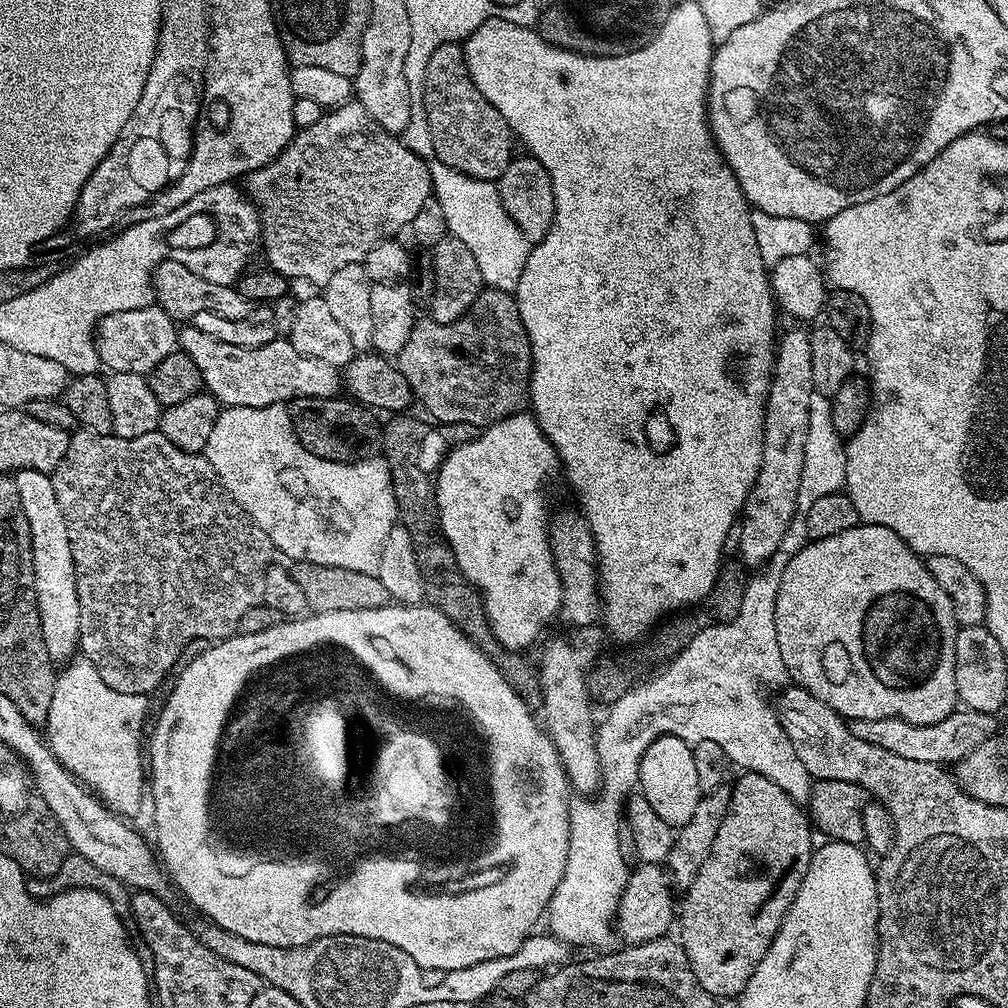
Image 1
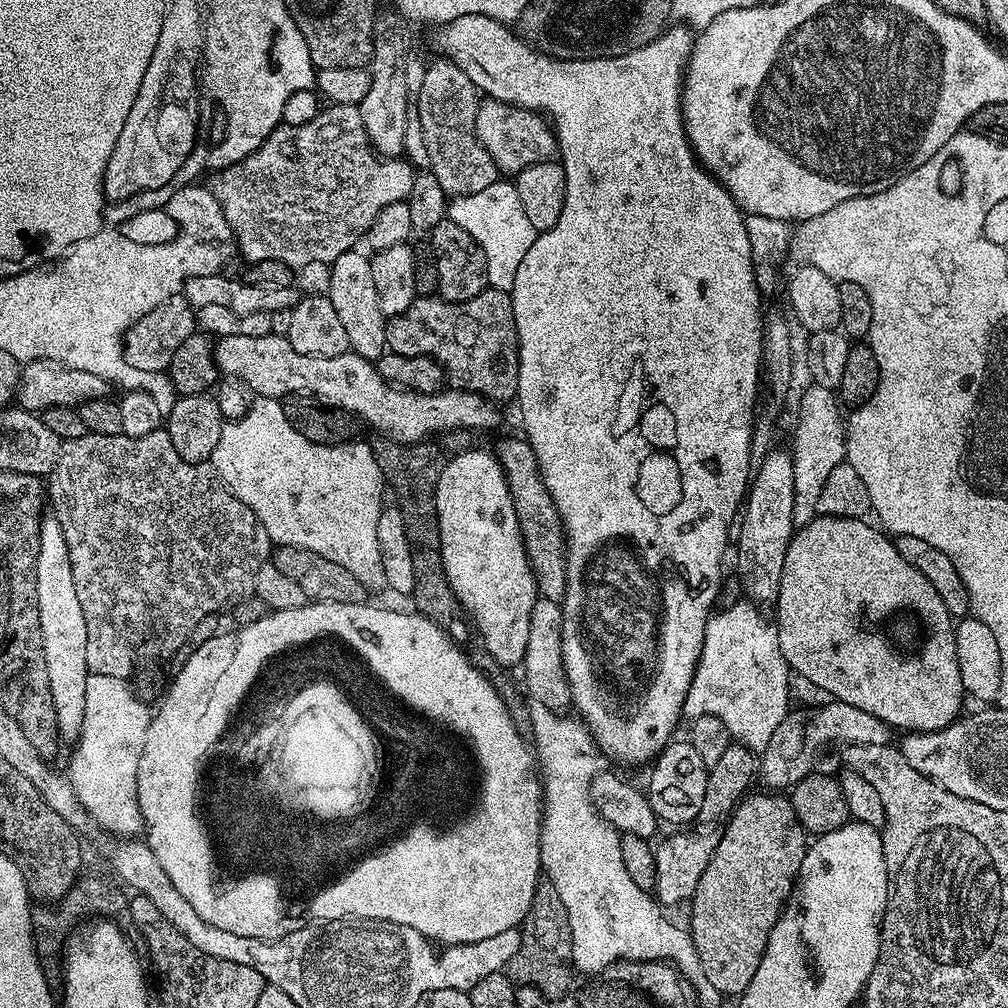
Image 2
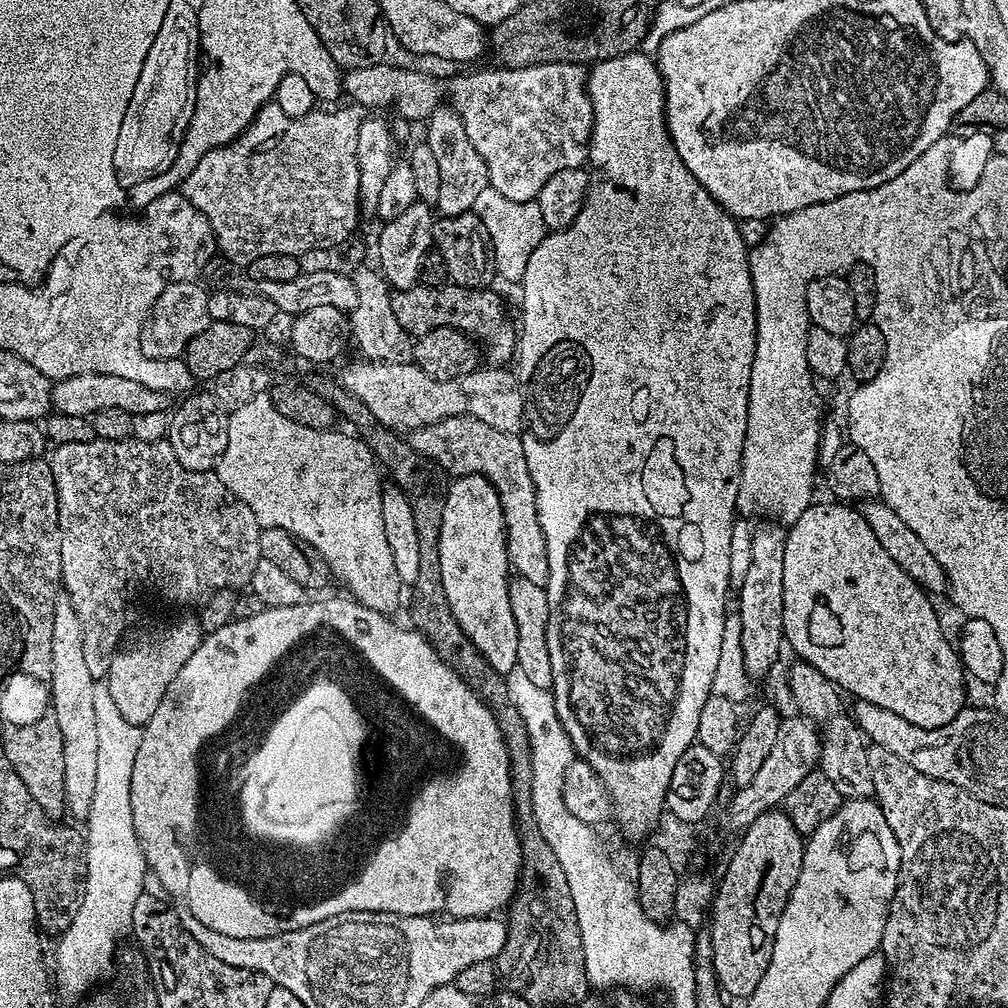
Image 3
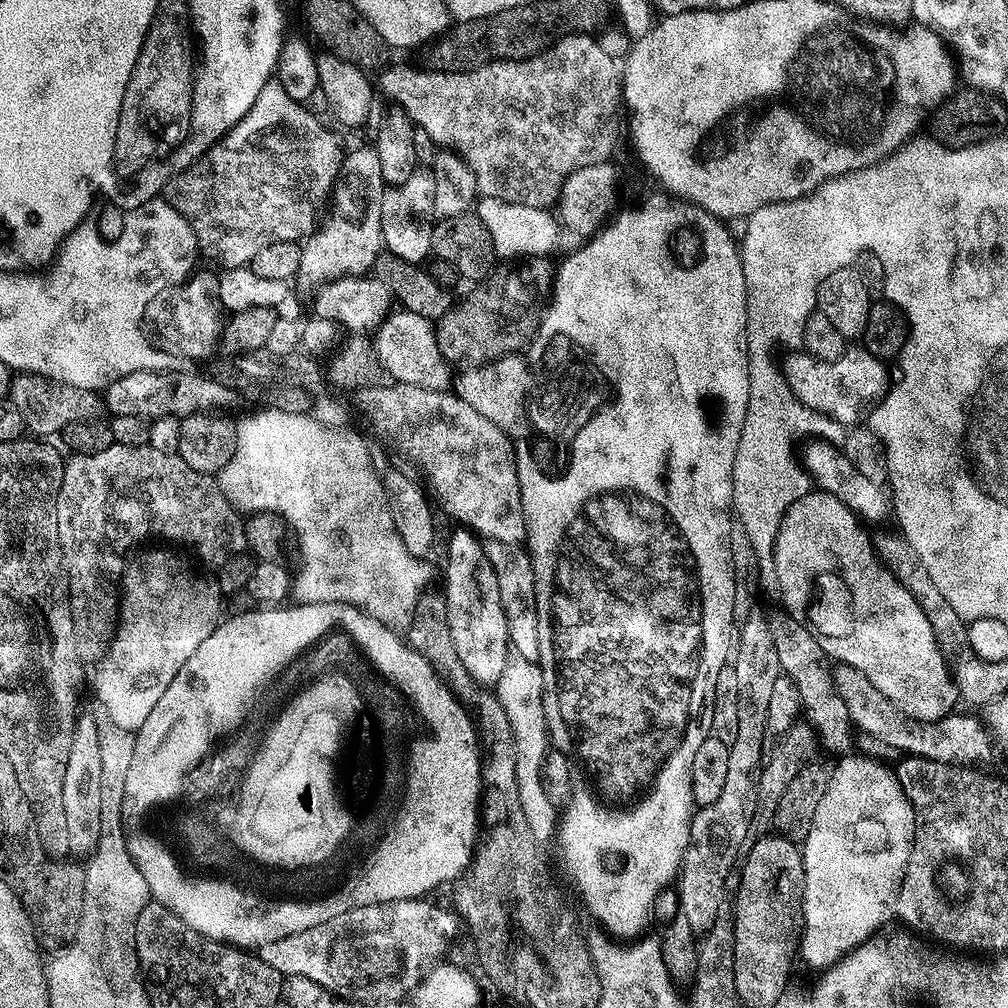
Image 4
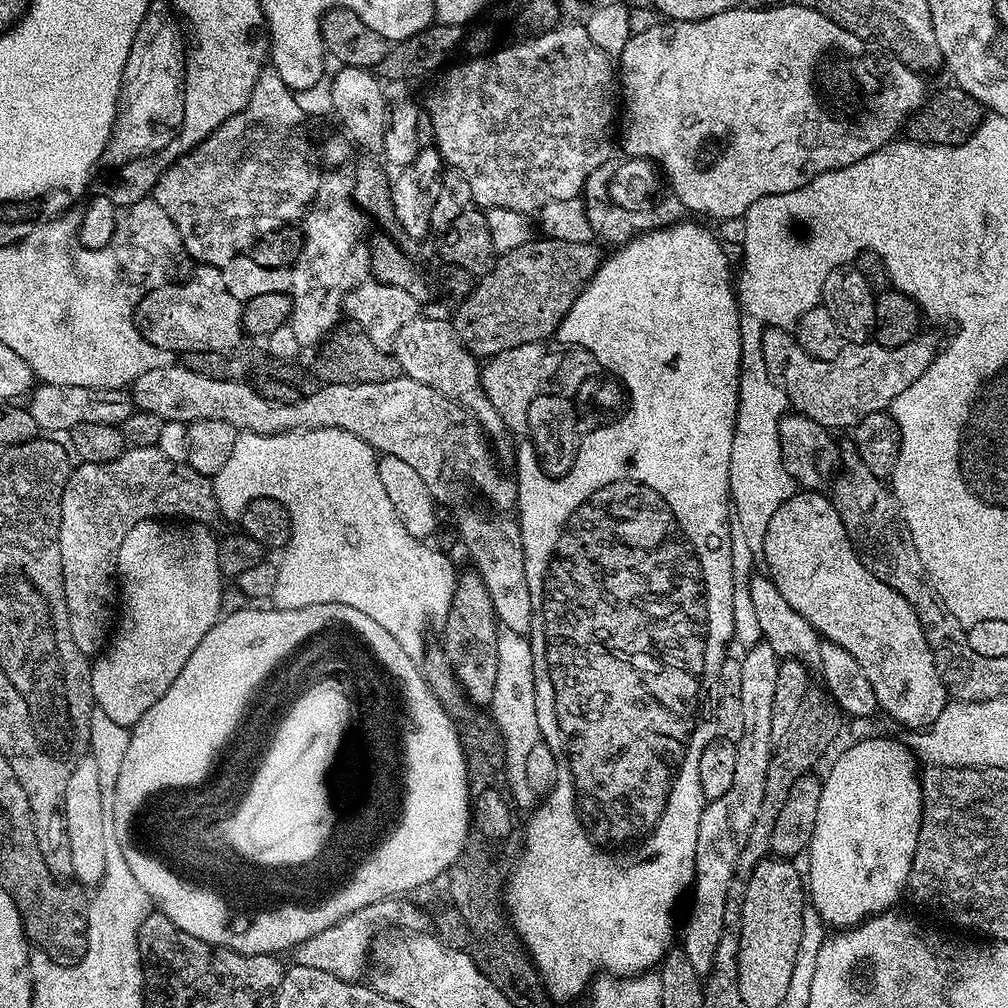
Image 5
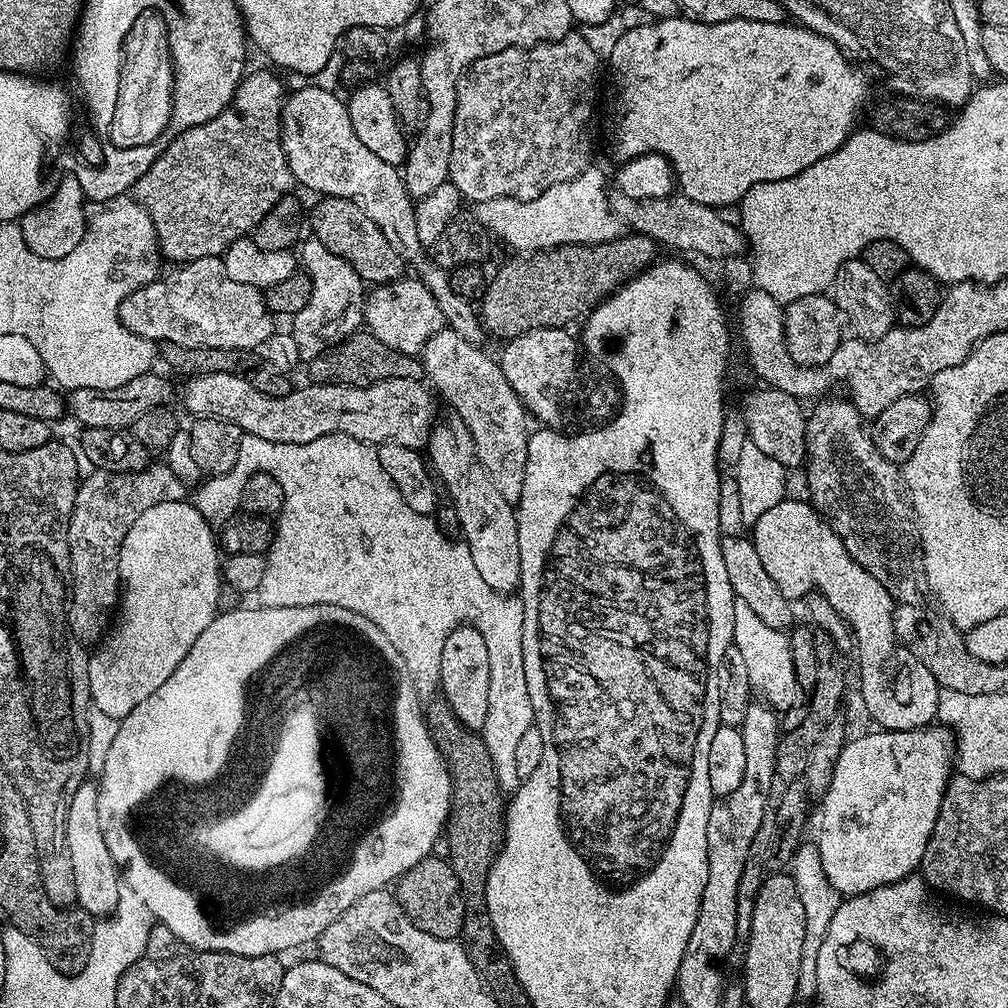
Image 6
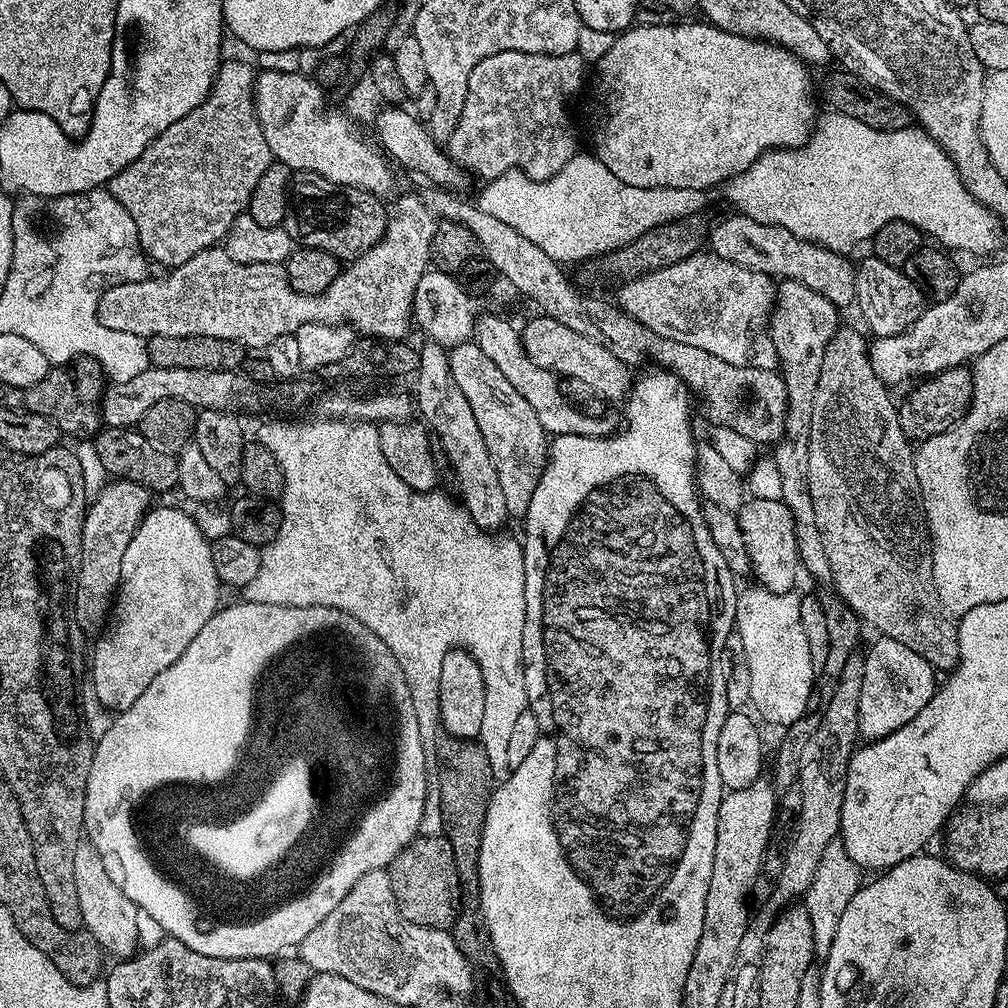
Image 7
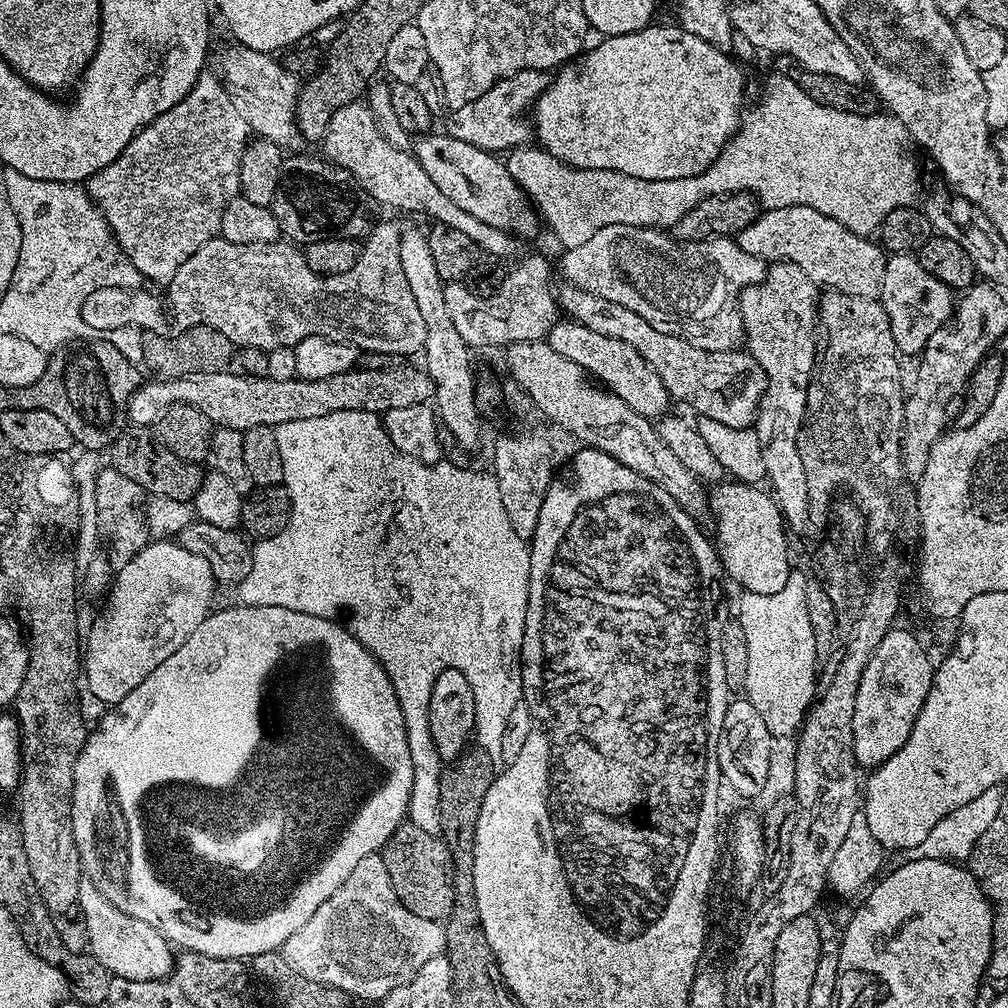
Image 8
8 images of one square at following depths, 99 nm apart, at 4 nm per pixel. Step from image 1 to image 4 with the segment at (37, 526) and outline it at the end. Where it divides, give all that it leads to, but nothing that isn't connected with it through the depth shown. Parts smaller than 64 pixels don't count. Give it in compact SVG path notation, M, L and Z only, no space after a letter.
M90 714L76 718L76 729L70 746L70 762L66 762L66 779L62 781L62 803L66 809L66 823L70 829L70 853L73 857L91 857L96 850L102 822L102 750L98 750L98 726Z

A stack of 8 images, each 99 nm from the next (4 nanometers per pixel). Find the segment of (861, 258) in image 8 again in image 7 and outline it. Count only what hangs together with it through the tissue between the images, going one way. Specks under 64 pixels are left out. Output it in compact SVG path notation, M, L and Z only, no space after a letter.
M731 215L718 221L713 228L711 225L706 236L707 247L718 258L726 258L726 262L753 268L773 278L802 282L802 286L818 290L822 298L837 306L851 305L855 301L856 270L847 255L832 252L821 244L811 244L809 240L790 234L790 230L785 228L754 222L754 218L749 216Z

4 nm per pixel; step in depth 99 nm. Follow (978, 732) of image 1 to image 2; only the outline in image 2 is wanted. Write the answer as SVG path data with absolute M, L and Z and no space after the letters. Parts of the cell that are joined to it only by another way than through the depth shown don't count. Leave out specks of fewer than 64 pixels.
M829 699L824 703L828 704L822 705L821 708L804 708L801 712L789 711L782 726L778 726L778 730L774 730L774 738L770 738L770 742L762 749L762 755L758 760L758 776L761 781L764 779L763 787L765 789L790 790L799 780L809 776L814 768L812 759L815 758L816 752L822 751L827 744L882 746L893 743L894 730L886 722L882 722L882 718L874 718L874 714L866 714L866 710L858 710L858 706L850 706L850 702Z

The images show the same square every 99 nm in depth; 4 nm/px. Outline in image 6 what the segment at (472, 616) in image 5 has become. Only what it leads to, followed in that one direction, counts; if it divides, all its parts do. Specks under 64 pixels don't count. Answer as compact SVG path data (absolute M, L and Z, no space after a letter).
M470 624L454 629L442 646L438 692L450 702L458 722L473 730L483 729L490 710L490 654L486 650L486 638Z

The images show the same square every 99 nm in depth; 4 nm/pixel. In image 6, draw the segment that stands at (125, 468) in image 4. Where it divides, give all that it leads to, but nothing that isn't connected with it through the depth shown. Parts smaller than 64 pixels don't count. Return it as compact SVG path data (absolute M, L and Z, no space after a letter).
M166 462L149 463L137 472L101 472L92 470L81 479L76 495L76 509L72 511L72 521L68 527L68 545L72 555L70 569L70 603L66 608L68 630L72 639L85 646L95 646L104 639L114 620L114 613L120 599L120 547L130 534L130 526L138 522L138 514L146 514L150 506L158 502L178 502L185 499L186 486Z

